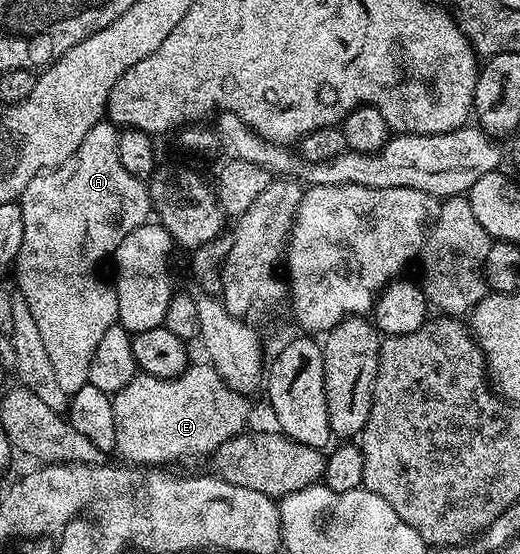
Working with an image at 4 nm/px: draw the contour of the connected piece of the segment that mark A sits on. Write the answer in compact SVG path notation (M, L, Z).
M109 120L99 121L63 165L38 173L20 198L24 239L16 262L16 289L24 295L32 311L32 319L36 319L36 327L44 338L48 360L52 362L60 387L71 395L80 391L80 387L90 384L90 367L92 355L96 353L96 343L100 343L104 331L118 321L118 300L114 290L94 272L105 257L107 260L116 247L120 247L129 233L147 224L152 213L147 182L143 178L128 175L120 164L118 135L119 130Z

